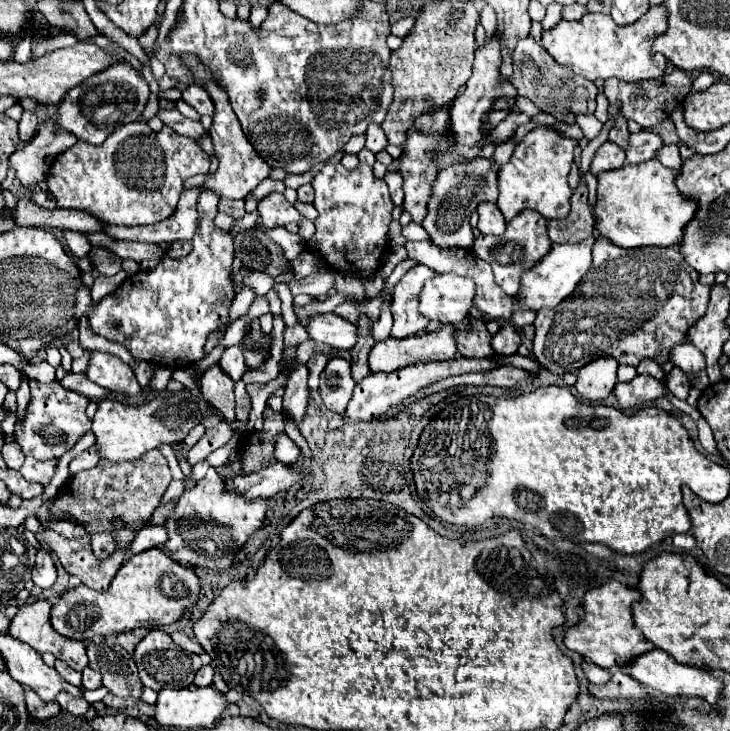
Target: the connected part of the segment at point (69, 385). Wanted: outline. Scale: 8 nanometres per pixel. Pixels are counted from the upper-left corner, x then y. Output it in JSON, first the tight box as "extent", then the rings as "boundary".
{"extent":[60,373,110,399],"boundary":[[[70,373],[70,375],[66,375],[64,379],[60,379],[60,385],[62,385],[64,389],[84,393],[84,395],[88,395],[90,399],[104,399],[104,397],[110,395],[106,389],[100,389],[100,385],[88,381],[88,377],[86,377],[84,373],[80,373],[80,375],[78,375],[78,373]]]}

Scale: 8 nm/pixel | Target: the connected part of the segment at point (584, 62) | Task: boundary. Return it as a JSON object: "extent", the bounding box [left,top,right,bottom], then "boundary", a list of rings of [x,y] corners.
{"extent":[542,5,668,81],"boundary":[[[654,5],[640,21],[632,25],[616,25],[610,15],[586,13],[580,21],[560,21],[554,29],[544,31],[542,47],[554,57],[556,63],[570,67],[576,75],[596,81],[618,77],[622,81],[658,79],[666,73],[668,59],[652,53],[652,37],[668,29],[668,11],[664,5]]]}

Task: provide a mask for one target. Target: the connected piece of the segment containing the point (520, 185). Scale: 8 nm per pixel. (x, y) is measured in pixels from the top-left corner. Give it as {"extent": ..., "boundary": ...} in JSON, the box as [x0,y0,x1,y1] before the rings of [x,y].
{"extent":[498,127,578,221],"boundary":[[[552,127],[532,129],[514,149],[510,161],[498,171],[498,207],[506,221],[512,221],[520,211],[534,209],[544,219],[562,219],[570,213],[568,173],[578,141],[562,137]]]}

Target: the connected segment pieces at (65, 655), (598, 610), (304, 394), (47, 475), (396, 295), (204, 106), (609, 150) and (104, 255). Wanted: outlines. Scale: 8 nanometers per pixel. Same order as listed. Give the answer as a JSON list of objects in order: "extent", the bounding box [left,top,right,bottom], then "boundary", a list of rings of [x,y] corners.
[{"extent":[8,601,88,671],"boundary":[[[48,601],[20,605],[20,611],[12,619],[8,633],[30,645],[38,653],[50,651],[52,655],[56,655],[56,659],[66,661],[72,669],[82,671],[84,667],[88,667],[86,645],[82,641],[74,641],[56,633],[50,623],[50,609],[52,605]]]},{"extent":[564,581,654,669],"boundary":[[[608,581],[602,587],[596,587],[584,595],[584,619],[566,631],[564,643],[568,649],[580,653],[586,661],[596,663],[604,669],[624,667],[636,657],[654,649],[654,645],[636,629],[632,619],[632,603],[640,601],[642,595],[638,589],[626,587],[618,581]]]},{"extent":[284,363,308,423],"boundary":[[[304,363],[296,365],[296,369],[292,371],[292,375],[288,377],[286,383],[286,393],[284,393],[284,413],[294,421],[300,423],[306,407],[308,407],[308,367]]]},{"extent":[20,457,58,485],"boundary":[[[26,457],[24,465],[20,467],[20,473],[24,479],[32,481],[32,483],[40,483],[40,485],[48,485],[52,475],[54,475],[54,465],[58,461],[36,461],[34,457]]]},{"extent":[390,265,434,339],"boundary":[[[416,265],[398,281],[398,285],[392,291],[390,309],[392,309],[394,325],[392,325],[390,337],[394,339],[416,337],[418,331],[426,329],[430,321],[418,313],[418,295],[420,295],[422,283],[432,275],[434,271],[428,269],[426,265]]]},{"extent":[182,85,214,115],"boundary":[[[190,85],[184,93],[182,93],[182,99],[194,107],[200,115],[212,115],[214,113],[214,105],[212,105],[212,99],[210,95],[200,87],[200,85]]]},{"extent":[590,143,626,177],"boundary":[[[604,143],[600,149],[598,149],[598,153],[596,153],[596,157],[594,157],[594,161],[592,161],[592,167],[590,167],[590,173],[594,175],[594,177],[598,177],[602,171],[610,171],[610,169],[620,169],[622,165],[624,165],[624,161],[626,161],[626,153],[616,145],[616,143]]]},{"extent":[90,247,122,277],"boundary":[[[92,247],[90,257],[92,257],[96,269],[98,269],[102,275],[108,275],[108,277],[110,277],[110,275],[116,275],[116,273],[122,269],[122,259],[116,257],[116,255],[114,255],[112,251],[108,251],[108,249]]]}]

